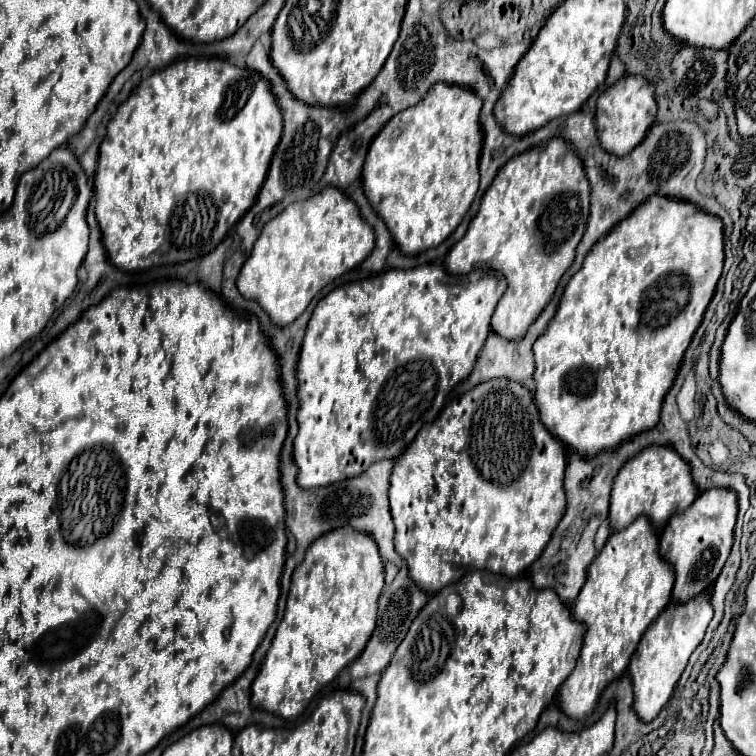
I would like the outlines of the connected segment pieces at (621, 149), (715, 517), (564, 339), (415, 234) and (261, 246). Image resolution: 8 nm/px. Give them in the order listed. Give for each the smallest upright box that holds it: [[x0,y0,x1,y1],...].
[[595,74,657,156],[659,490,737,602],[533,196,725,458],[363,84,481,256],[237,184,373,326]]

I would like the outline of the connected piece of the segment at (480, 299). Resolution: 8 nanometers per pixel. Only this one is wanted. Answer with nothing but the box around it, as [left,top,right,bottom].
[293,264,507,488]

